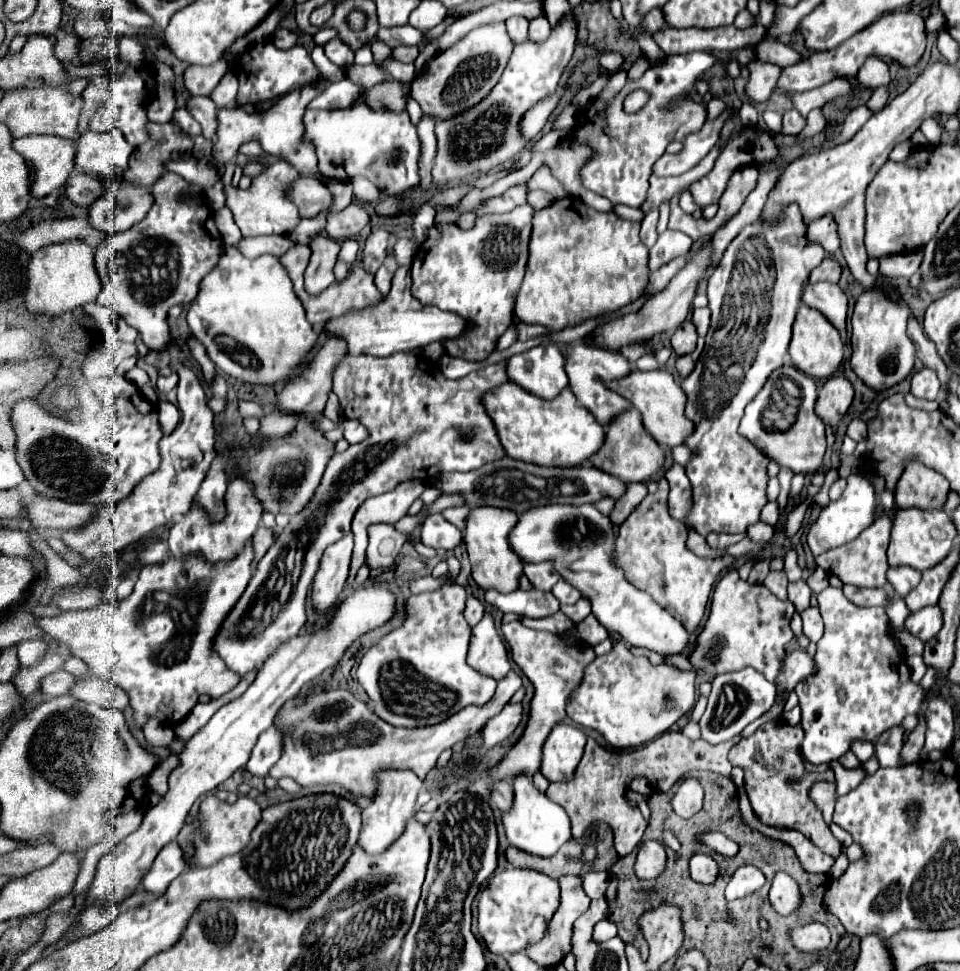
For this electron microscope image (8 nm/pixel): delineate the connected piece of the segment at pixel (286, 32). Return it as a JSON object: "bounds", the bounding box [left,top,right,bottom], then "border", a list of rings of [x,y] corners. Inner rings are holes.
{"bounds":[272,27,298,50],"border":[[[278,27],[272,36],[274,45],[281,50],[287,50],[297,44],[298,36],[293,30]]]}

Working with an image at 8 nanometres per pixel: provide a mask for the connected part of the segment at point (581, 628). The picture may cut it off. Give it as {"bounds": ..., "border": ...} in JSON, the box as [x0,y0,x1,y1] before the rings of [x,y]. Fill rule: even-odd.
{"bounds":[575,613,609,645],"border":[[[591,613],[582,622],[575,625],[580,639],[590,645],[597,645],[608,638],[609,632]]]}

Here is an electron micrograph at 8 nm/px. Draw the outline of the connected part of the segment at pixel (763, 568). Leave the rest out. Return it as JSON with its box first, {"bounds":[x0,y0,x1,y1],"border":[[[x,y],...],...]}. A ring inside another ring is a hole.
{"bounds":[749,559,769,583],"border":[[[759,559],[753,567],[751,567],[751,573],[749,573],[749,583],[761,583],[765,579],[765,575],[769,573],[769,559]]]}

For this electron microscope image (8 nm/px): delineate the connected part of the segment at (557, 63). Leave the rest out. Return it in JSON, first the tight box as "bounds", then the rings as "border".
{"bounds":[433,15,577,185],"border":[[[571,15],[571,19],[563,19],[559,27],[551,29],[547,41],[525,41],[515,45],[509,65],[505,67],[501,81],[495,85],[491,95],[487,95],[479,105],[455,119],[437,121],[437,157],[433,165],[433,179],[439,185],[471,175],[485,175],[493,167],[515,159],[515,155],[525,147],[525,141],[519,137],[519,119],[529,107],[533,107],[539,99],[543,99],[559,87],[561,75],[569,65],[575,49],[577,31],[577,15]]]}

